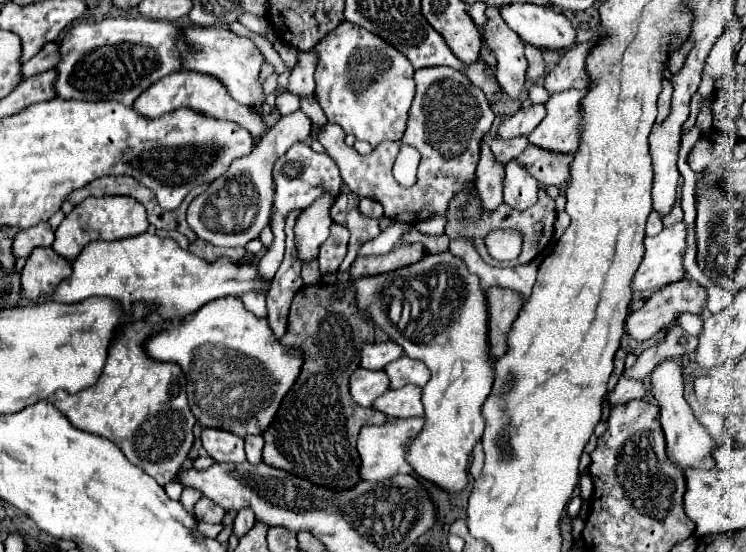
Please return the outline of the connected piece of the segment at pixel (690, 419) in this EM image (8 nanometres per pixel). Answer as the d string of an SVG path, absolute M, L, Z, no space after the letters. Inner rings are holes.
M666 359L662 361L652 373L650 373L650 397L658 403L660 407L660 421L662 429L666 435L666 449L668 457L684 471L686 467L700 467L700 469L710 469L712 467L712 449L714 441L708 435L708 431L700 425L700 421L694 417L690 405L686 403L684 395L684 379L682 379L682 367L680 363Z

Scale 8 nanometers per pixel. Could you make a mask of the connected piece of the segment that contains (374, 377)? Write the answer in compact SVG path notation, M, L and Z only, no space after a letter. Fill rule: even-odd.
M358 367L358 371L350 375L350 395L362 407L370 407L384 391L388 391L388 377L384 371L368 371Z

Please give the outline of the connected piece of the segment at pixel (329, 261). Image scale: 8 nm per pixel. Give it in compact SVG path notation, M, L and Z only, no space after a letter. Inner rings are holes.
M334 223L330 227L330 237L320 247L318 263L320 263L322 273L338 271L342 259L346 257L346 245L348 245L348 229L338 225L338 223Z

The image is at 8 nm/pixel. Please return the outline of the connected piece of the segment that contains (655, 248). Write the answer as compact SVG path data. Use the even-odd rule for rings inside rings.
M676 223L662 229L654 237L644 239L646 253L632 279L632 291L660 289L674 281L684 279L686 271L682 265L686 249L686 223Z

